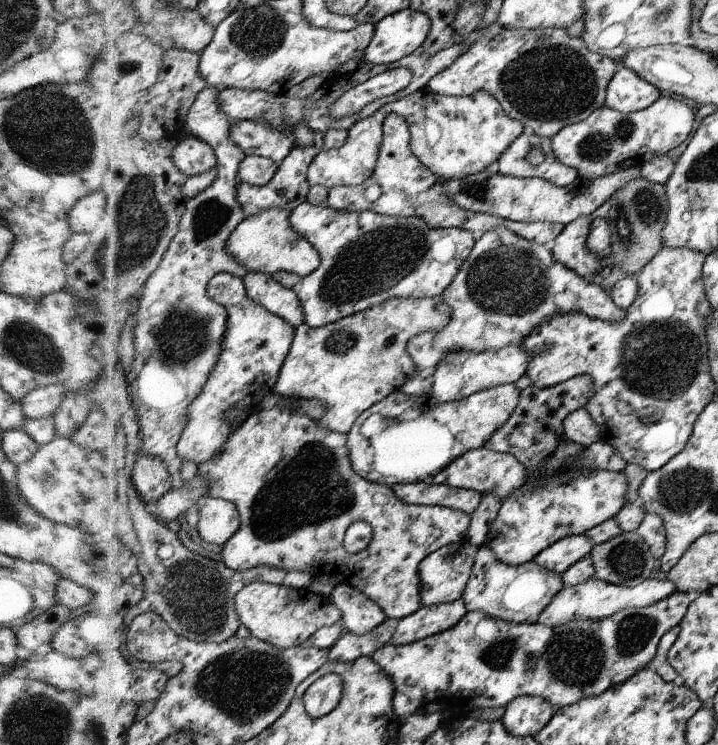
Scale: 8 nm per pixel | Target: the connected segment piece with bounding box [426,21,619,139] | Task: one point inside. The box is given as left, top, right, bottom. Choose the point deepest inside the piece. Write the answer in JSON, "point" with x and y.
{"point":[546,79]}

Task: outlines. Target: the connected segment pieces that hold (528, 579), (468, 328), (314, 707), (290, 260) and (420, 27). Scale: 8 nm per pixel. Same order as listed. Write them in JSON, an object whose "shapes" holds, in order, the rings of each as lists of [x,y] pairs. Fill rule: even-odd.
{"shapes":[[[[484,544],[478,550],[472,578],[461,599],[466,602],[468,611],[476,610],[490,614],[492,618],[522,624],[540,617],[564,588],[565,580],[554,570],[546,570],[533,560],[518,566],[508,566],[497,558],[490,546]]],[[[507,228],[489,230],[488,233],[476,237],[477,244],[473,252],[466,258],[460,272],[454,277],[452,284],[441,294],[450,307],[453,317],[448,326],[438,332],[417,334],[409,341],[408,351],[417,363],[417,375],[420,378],[430,378],[437,372],[438,365],[450,356],[450,350],[474,351],[476,354],[486,350],[504,350],[506,346],[522,346],[526,334],[532,334],[540,325],[545,325],[554,314],[580,312],[590,318],[620,322],[626,317],[626,310],[614,304],[609,292],[604,287],[572,272],[569,267],[554,259],[550,245],[542,245],[534,241],[520,238],[518,234]]],[[[329,674],[320,678],[305,696],[309,713],[314,718],[320,718],[334,712],[344,698],[344,688],[344,678],[340,674]]],[[[270,208],[256,216],[248,215],[230,236],[228,252],[249,271],[271,275],[276,272],[294,272],[302,277],[316,272],[322,264],[320,251],[308,238],[294,230],[290,217],[291,211],[286,208]]],[[[404,9],[377,23],[372,44],[364,60],[382,64],[399,61],[417,52],[430,32],[430,19],[421,12]]]]}

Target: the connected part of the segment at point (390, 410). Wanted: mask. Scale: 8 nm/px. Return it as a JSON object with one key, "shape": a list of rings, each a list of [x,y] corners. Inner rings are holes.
{"shape":[[[505,384],[458,402],[442,403],[430,395],[417,397],[394,391],[371,407],[372,414],[382,414],[384,422],[358,420],[348,433],[354,470],[368,482],[389,487],[422,482],[469,450],[484,447],[488,438],[508,422],[520,393],[515,384]]]}

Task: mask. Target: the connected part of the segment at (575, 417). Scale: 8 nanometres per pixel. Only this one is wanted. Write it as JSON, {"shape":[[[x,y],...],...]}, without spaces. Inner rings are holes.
{"shape":[[[586,408],[571,412],[563,420],[563,431],[566,441],[576,442],[585,447],[600,440],[601,436],[600,427]]]}

